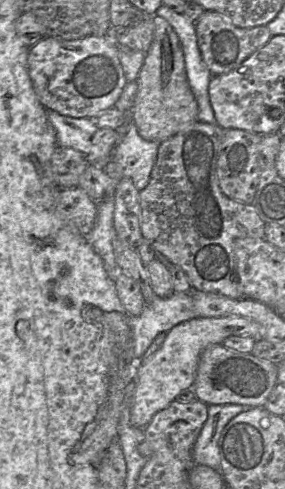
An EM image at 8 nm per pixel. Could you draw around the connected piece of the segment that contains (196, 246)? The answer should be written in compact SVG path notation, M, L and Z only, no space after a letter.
M196 121L161 142L148 185L140 191L141 230L156 252L179 266L187 275L192 290L221 294L231 299L245 298L239 282L234 242L240 238L264 239L266 223L253 204L228 198L220 189L217 160L225 129L216 124Z

